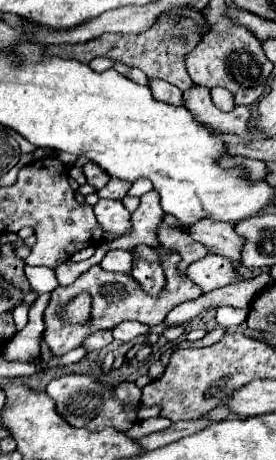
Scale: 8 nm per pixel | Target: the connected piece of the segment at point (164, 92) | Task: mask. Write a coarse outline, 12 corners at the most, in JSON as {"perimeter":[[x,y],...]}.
{"perimeter":[[150,81],[154,99],[184,105],[182,91],[164,81]]}

